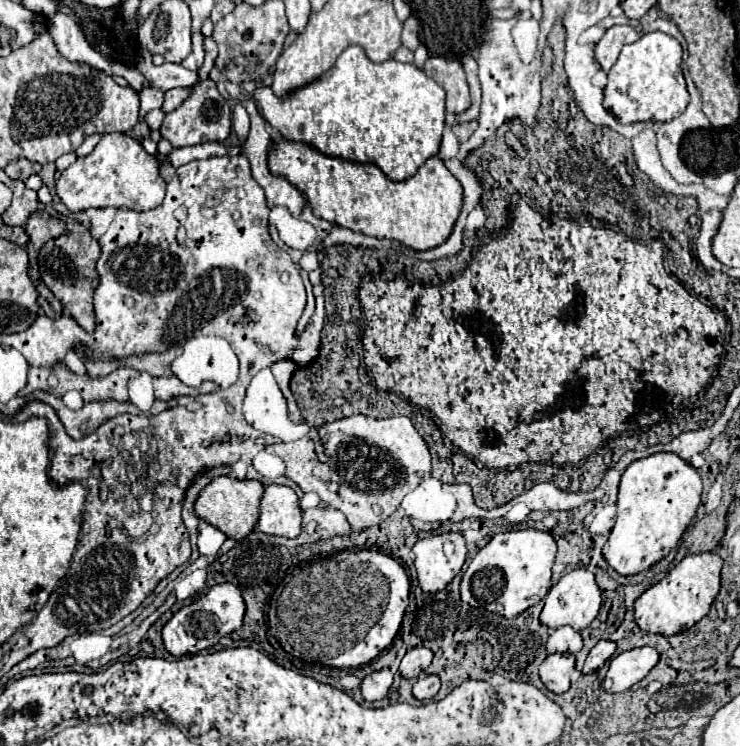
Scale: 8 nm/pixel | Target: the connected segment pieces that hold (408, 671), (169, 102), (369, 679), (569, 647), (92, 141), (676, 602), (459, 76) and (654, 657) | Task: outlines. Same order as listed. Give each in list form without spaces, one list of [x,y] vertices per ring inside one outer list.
[[[413,648],[401,660],[399,674],[403,678],[415,678],[415,676],[419,676],[431,664],[431,658],[433,658],[431,650],[427,650],[427,648]]]
[[[193,86],[167,90],[167,92],[165,92],[165,102],[163,102],[161,110],[163,110],[163,112],[173,112],[177,106],[181,106],[181,102],[185,102],[185,98],[189,98],[191,92],[193,92]]]
[[[383,668],[379,672],[365,676],[363,682],[361,682],[361,692],[363,692],[365,702],[383,700],[387,696],[391,684],[393,684],[393,674],[391,674],[389,668]]]
[[[561,626],[549,636],[545,648],[549,654],[555,654],[555,652],[577,654],[583,648],[583,640],[581,640],[579,632],[575,632],[571,626]]]
[[[93,134],[93,136],[85,138],[85,142],[83,142],[83,144],[77,148],[77,152],[75,152],[75,154],[77,154],[79,158],[81,158],[81,156],[87,156],[87,154],[89,154],[89,152],[95,148],[95,144],[97,144],[99,140],[101,140],[101,134]]]
[[[713,552],[685,556],[661,582],[651,586],[637,598],[635,602],[637,626],[651,634],[673,636],[697,624],[703,616],[707,616],[715,596],[719,594],[721,566],[723,566],[723,560]]]
[[[429,56],[423,72],[433,78],[447,92],[447,112],[461,114],[469,108],[469,84],[465,80],[465,70],[459,60],[447,60],[441,56]]]
[[[641,646],[621,652],[611,660],[607,676],[601,682],[601,688],[611,694],[629,690],[639,680],[643,680],[657,662],[659,662],[659,652],[651,646]]]

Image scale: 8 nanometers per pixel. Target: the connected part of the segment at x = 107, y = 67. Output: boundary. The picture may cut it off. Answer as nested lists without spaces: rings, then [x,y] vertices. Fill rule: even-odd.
[[[57,12],[53,18],[49,18],[47,22],[47,30],[49,34],[53,36],[59,52],[71,60],[71,62],[83,62],[83,64],[89,64],[97,70],[103,70],[111,76],[127,76],[127,82],[131,86],[135,86],[137,90],[141,90],[141,86],[149,86],[149,82],[145,80],[145,76],[133,68],[127,68],[127,66],[121,66],[121,64],[109,64],[99,52],[95,52],[91,48],[91,44],[85,40],[85,34],[81,32],[79,24],[63,14],[63,12]],[[131,70],[133,70],[133,76],[131,76]]]

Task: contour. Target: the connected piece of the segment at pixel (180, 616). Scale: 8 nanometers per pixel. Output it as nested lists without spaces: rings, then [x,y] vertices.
[[[229,582],[213,586],[205,596],[199,596],[189,606],[183,606],[165,626],[163,626],[163,642],[165,650],[173,656],[197,654],[215,646],[223,636],[241,628],[245,616],[245,602],[241,590]]]

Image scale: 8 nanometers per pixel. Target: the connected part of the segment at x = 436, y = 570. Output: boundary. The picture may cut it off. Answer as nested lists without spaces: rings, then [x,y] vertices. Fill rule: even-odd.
[[[459,532],[423,538],[413,546],[415,570],[423,592],[441,592],[461,570],[467,546]]]

